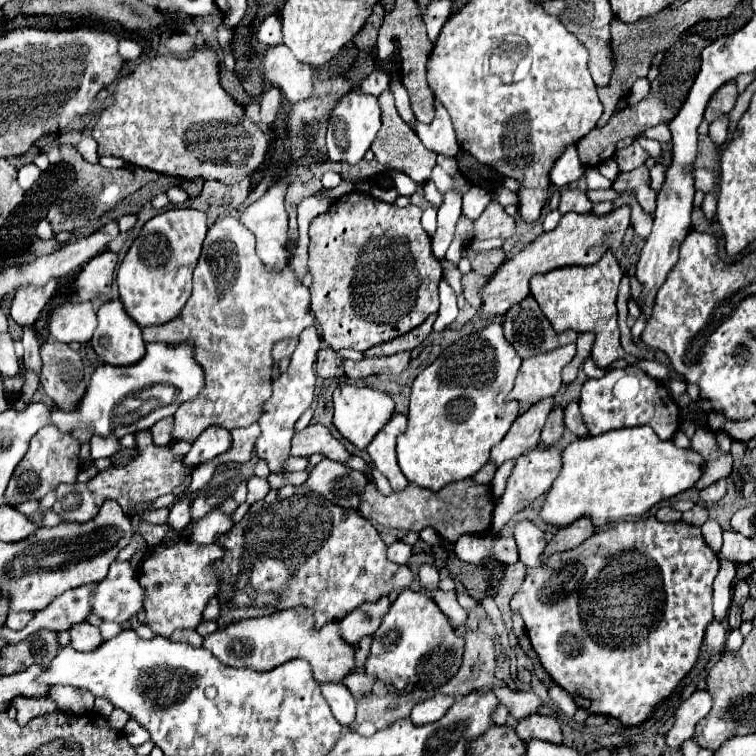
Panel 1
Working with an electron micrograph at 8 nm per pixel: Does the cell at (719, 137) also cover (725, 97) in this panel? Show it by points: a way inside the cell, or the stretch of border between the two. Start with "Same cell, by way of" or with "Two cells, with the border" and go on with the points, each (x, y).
Two cells, with the border (710, 124), (712, 122), (715, 122), (718, 118), (728, 115)

